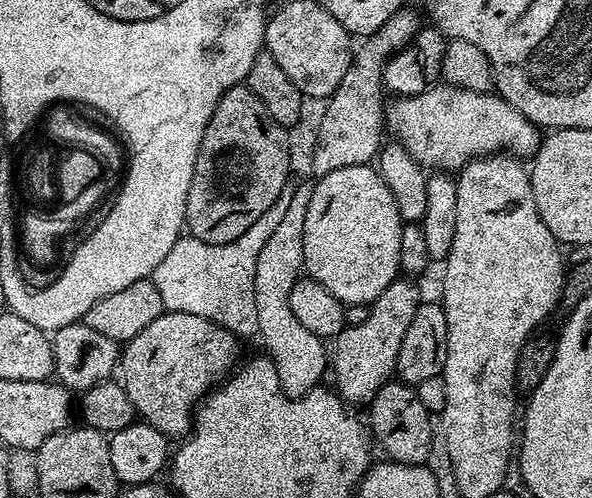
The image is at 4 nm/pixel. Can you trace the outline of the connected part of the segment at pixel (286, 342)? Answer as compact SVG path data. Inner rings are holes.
M316 181L300 182L291 188L287 212L276 225L275 232L268 237L267 244L260 249L253 273L253 300L256 301L257 334L264 348L276 365L282 391L290 399L306 396L314 387L319 386L328 371L328 349L325 342L309 332L295 316L289 304L289 294L295 281L303 272L304 217L307 216L309 202L315 193Z

